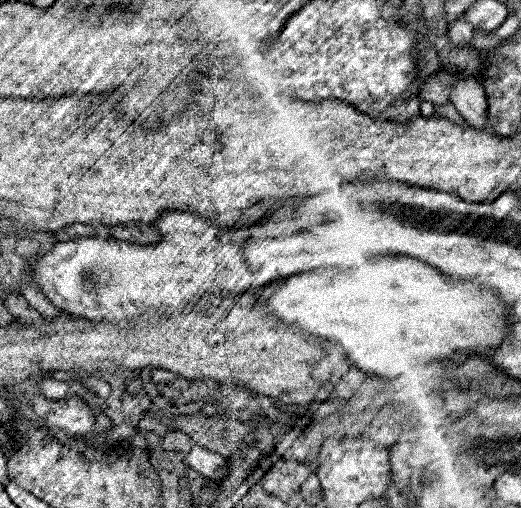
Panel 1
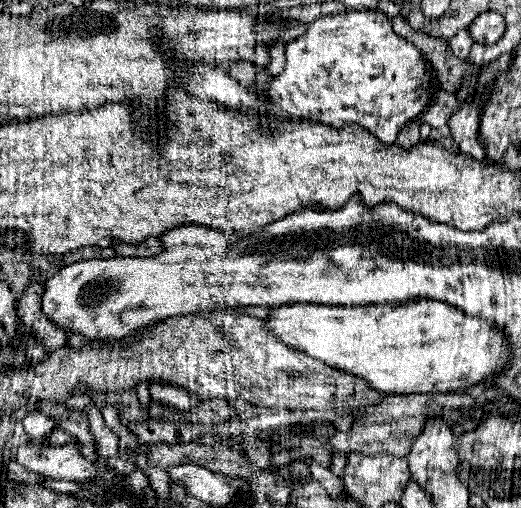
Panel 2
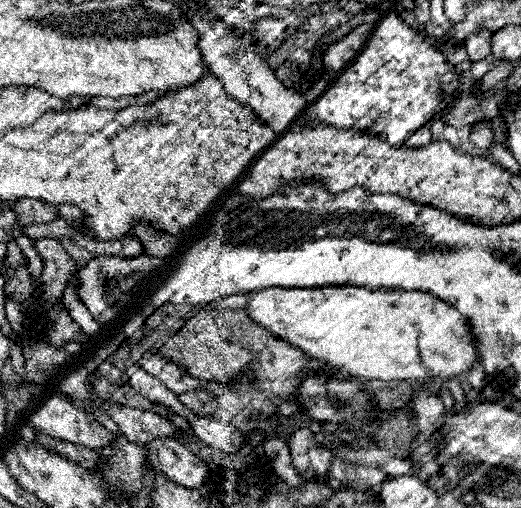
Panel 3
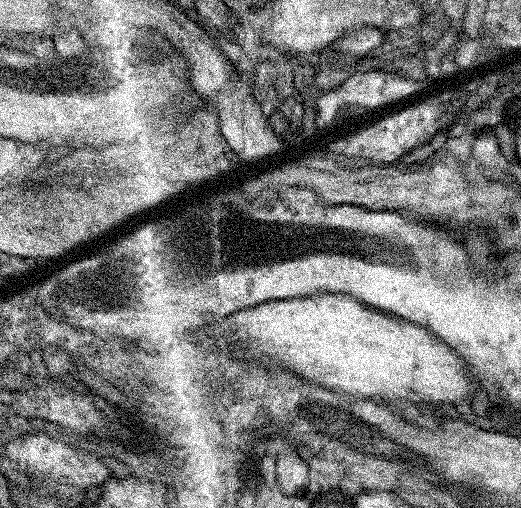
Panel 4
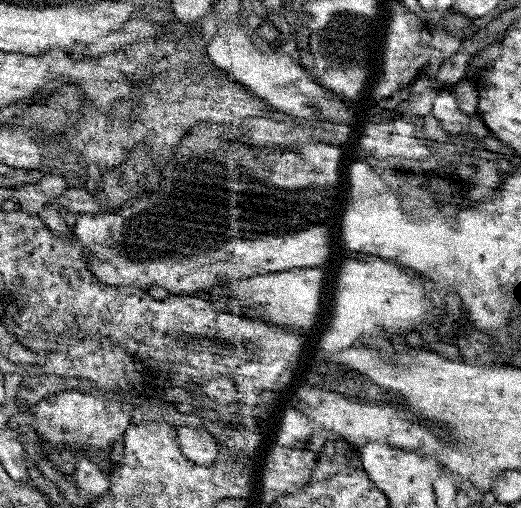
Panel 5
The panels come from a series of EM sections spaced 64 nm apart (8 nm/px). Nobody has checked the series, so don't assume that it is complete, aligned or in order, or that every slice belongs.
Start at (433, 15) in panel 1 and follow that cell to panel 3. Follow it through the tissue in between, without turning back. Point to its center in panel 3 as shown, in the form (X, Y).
(459, 1)

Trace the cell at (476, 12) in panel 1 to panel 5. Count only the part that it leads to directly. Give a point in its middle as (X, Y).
(480, 1)

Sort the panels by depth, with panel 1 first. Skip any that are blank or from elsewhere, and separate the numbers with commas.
1, 2, 3, 4, 5

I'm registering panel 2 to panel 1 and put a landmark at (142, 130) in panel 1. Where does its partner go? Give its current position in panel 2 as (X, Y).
(143, 156)

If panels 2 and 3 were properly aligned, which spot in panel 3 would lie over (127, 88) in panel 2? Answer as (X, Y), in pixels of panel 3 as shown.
(176, 84)

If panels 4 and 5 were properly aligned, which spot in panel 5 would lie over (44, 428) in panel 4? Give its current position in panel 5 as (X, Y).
(77, 384)

